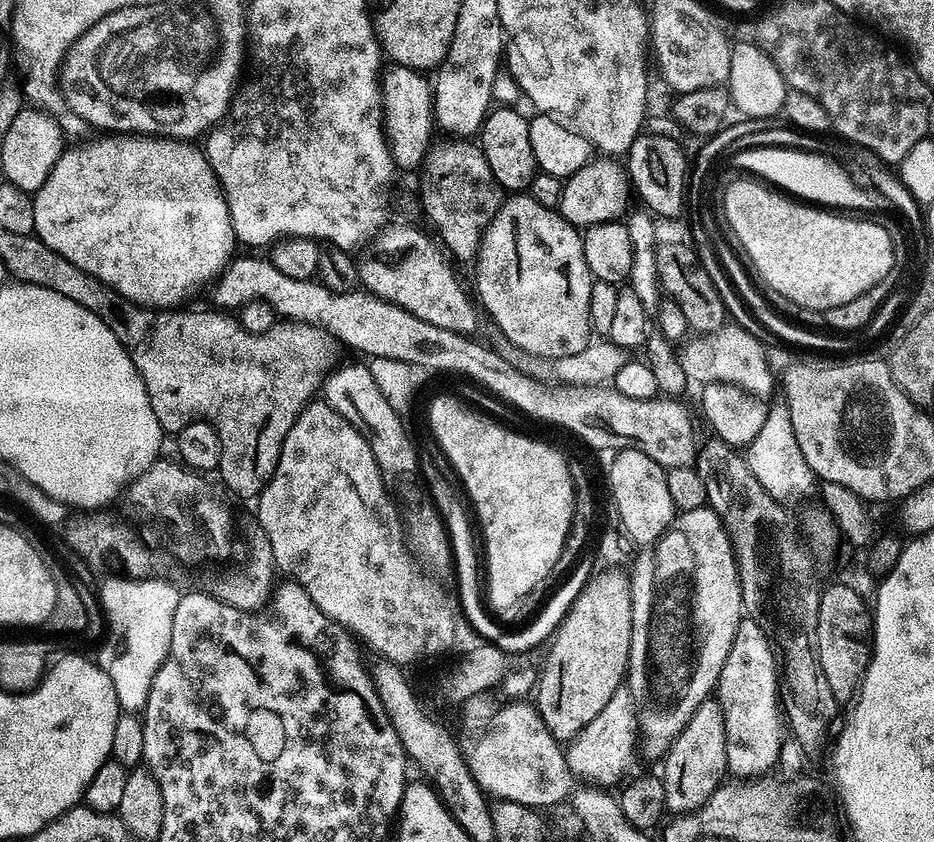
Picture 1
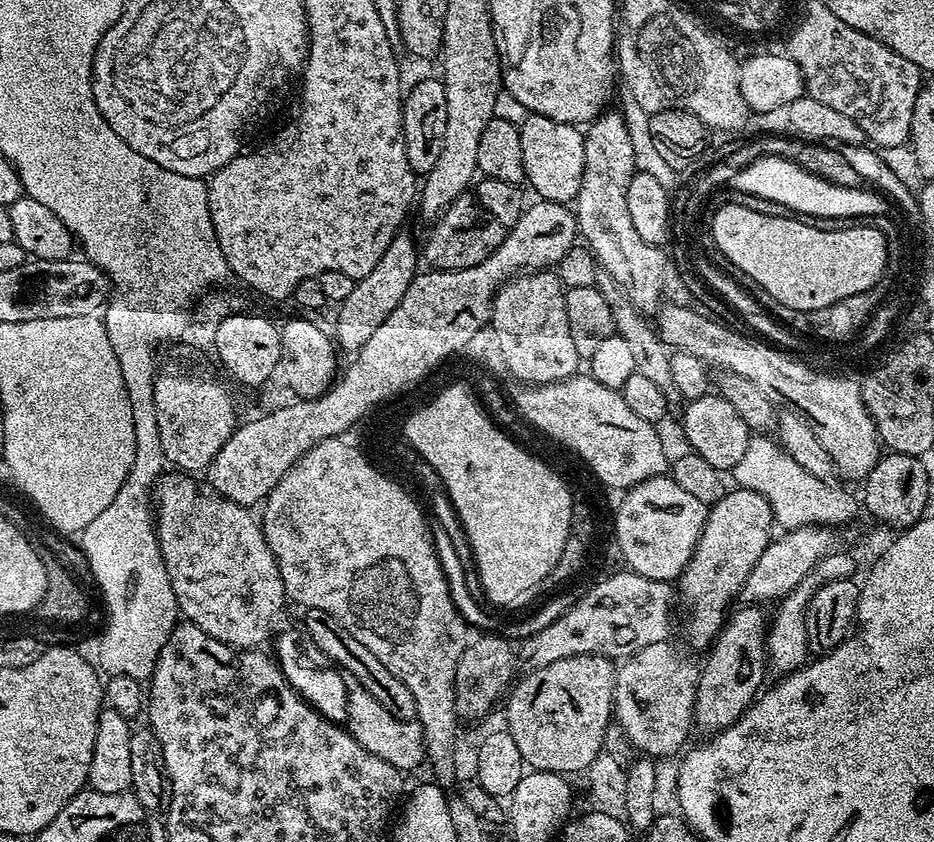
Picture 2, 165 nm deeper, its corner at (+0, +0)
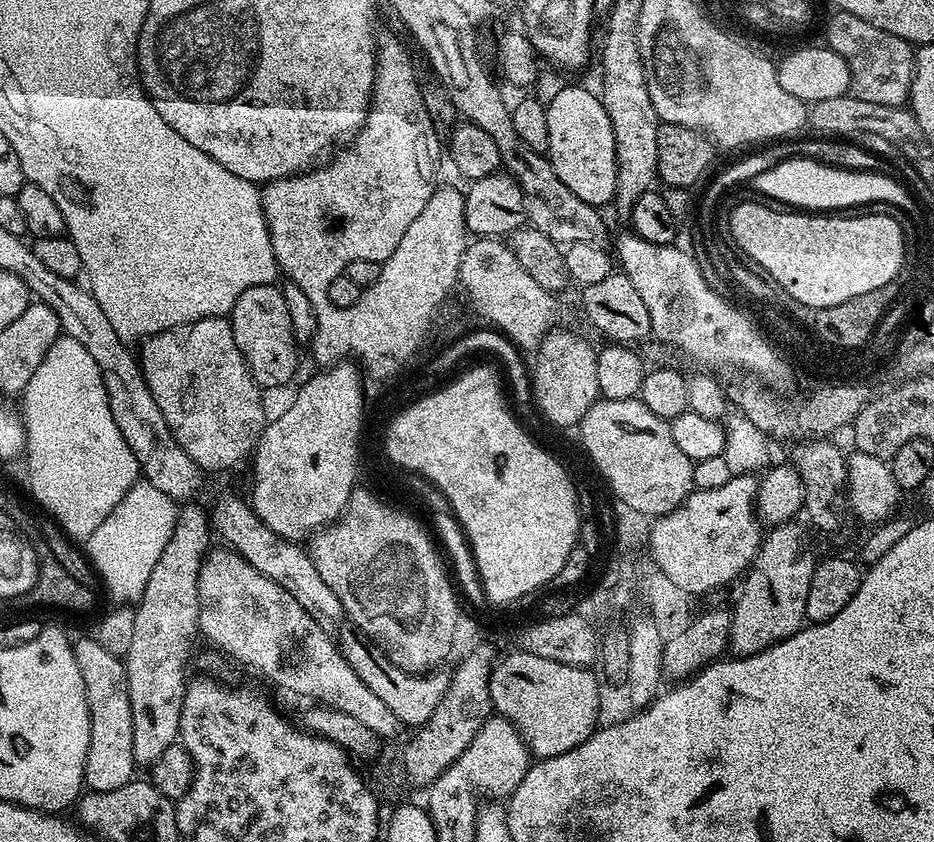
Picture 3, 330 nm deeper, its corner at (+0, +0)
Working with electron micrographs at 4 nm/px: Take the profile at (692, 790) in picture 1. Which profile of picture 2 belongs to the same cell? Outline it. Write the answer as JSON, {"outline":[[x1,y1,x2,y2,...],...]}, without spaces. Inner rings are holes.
{"outline":[[740,606,740,609,736,613,733,611,731,615,727,617,726,623,723,628,720,629,720,635,716,637,710,651,707,653,708,661,705,664,702,664,700,668,700,681,696,687,696,701,694,702,694,710,692,711,692,722,697,729,701,728,702,731,708,732,704,734,715,734,726,730,734,722,738,722,738,718,742,713,748,709,748,705,756,699,758,693,761,691,762,685,760,683,764,680,764,670,766,672,766,649,765,649,765,637,769,627,769,621,764,620,764,611,765,609,760,606]]}

